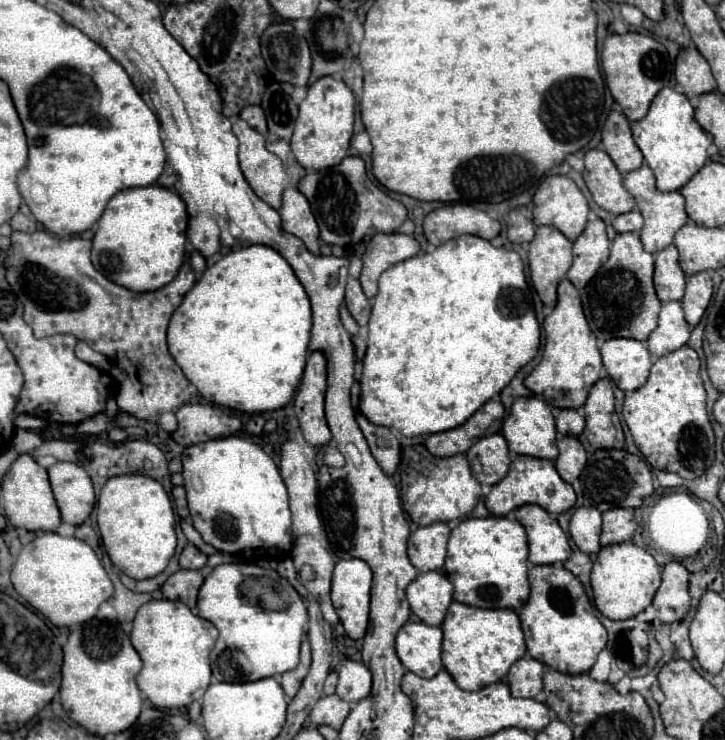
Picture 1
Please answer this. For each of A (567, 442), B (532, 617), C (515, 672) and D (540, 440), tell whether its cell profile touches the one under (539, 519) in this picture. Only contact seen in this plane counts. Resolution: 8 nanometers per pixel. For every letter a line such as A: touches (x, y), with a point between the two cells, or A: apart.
A: apart
B: touches (546, 564)
C: apart
D: apart

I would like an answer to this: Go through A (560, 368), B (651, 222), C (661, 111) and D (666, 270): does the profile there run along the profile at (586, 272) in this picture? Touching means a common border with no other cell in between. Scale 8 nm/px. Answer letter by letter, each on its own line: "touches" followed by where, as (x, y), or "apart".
A: touches (572, 283)
B: apart
C: apart
D: apart

